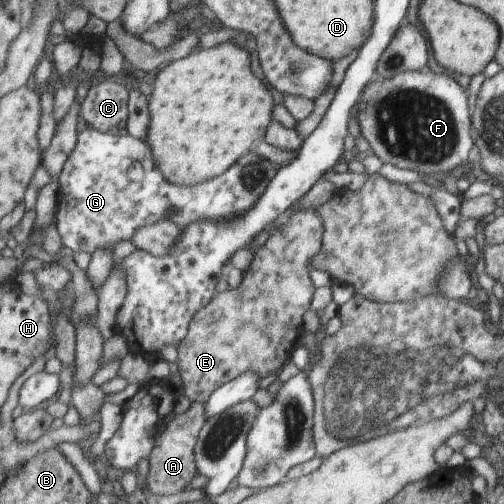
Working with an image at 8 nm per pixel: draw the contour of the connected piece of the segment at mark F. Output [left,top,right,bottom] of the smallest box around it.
[356,70,474,175]

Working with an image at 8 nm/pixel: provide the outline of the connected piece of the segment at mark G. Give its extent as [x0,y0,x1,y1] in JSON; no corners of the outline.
[56,125,278,254]

